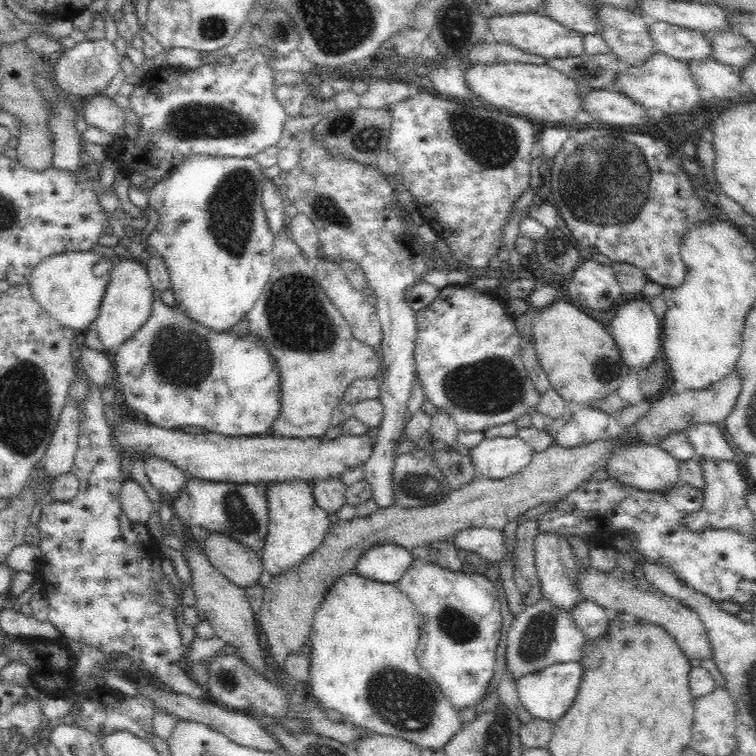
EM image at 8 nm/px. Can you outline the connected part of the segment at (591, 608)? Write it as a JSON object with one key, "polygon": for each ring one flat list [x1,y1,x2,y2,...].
{"polygon":[[578,601,571,610,571,617,587,639,599,639,607,634,610,613,594,601]]}

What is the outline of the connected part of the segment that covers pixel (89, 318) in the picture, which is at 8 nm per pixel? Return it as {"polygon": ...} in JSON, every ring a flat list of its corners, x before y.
{"polygon":[[93,250,58,252,43,258,33,268,29,286,37,304,60,325,74,331,80,337,88,332,98,319,111,273,102,276,94,273,100,262,107,262,112,268,114,261]]}

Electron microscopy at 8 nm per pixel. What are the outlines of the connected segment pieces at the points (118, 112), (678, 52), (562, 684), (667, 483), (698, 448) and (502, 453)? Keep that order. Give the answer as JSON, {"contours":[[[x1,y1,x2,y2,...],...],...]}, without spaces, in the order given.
{"contours":[[[105,94,84,99,81,110,84,112,84,120,87,124,107,132,114,139,125,138,126,112]],[[649,20,649,33,658,52,676,60,703,61,712,57,711,40,696,29]],[[568,661,547,666,538,672,528,673,519,678,515,682,515,686,519,702,532,716,532,719,542,719,554,724,575,703,582,679,583,666,581,662]],[[626,443,614,449,605,468,610,477,640,491,666,494,674,487,682,485,679,479,679,462,660,446,644,443]],[[692,424,686,435,689,437,689,441,693,444,695,450,695,458,700,461,706,458,708,461,733,461,734,450,727,442,727,435,717,424]],[[520,437,484,439,478,446,468,450,468,455,476,467,476,476,487,479,506,478,522,470,535,453]]]}

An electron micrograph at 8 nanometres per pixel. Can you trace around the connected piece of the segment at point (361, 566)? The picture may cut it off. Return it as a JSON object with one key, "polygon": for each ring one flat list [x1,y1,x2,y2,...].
{"polygon":[[395,544,376,545,362,554,354,572,384,583,397,583,416,560,411,551]]}

